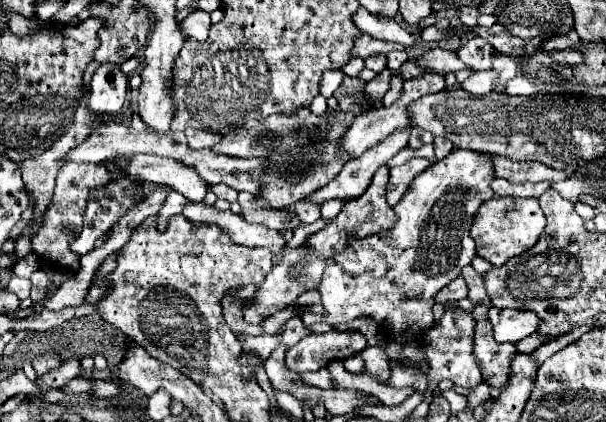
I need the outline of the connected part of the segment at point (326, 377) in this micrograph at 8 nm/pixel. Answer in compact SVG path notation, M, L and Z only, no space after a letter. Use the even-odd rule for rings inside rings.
M327 368L319 370L319 372L307 372L303 374L303 380L309 384L309 386L317 386L317 388L335 388L335 382L333 382L333 376L329 374Z

